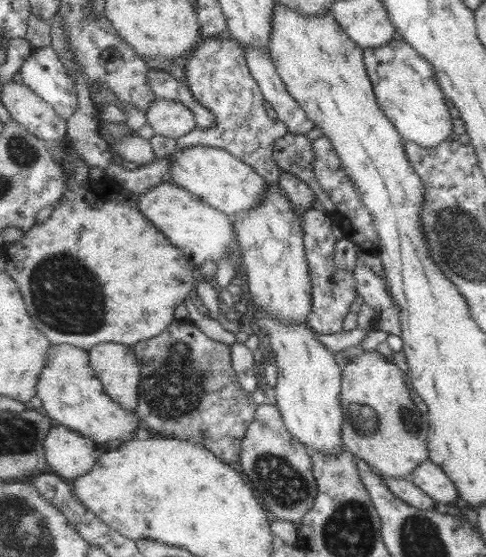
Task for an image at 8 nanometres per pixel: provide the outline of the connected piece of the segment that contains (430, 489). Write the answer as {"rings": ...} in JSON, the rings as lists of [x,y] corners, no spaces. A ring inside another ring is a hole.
{"rings":[[[431,459],[412,473],[411,480],[436,501],[460,503],[459,488],[456,487],[454,480]]]}

